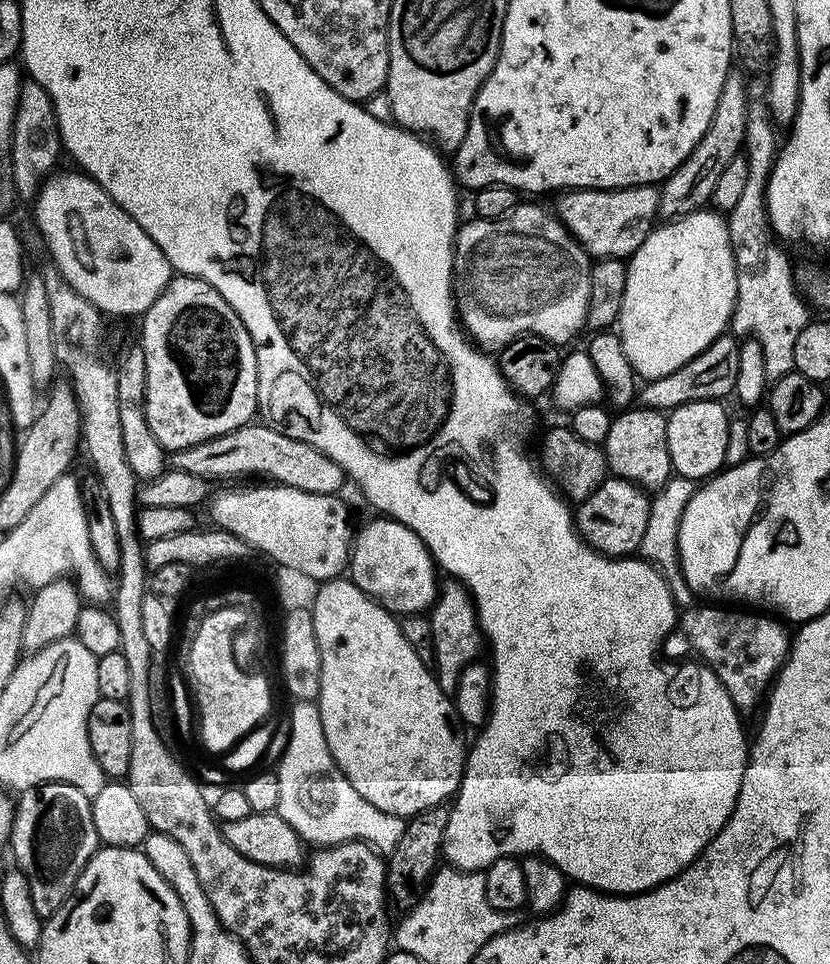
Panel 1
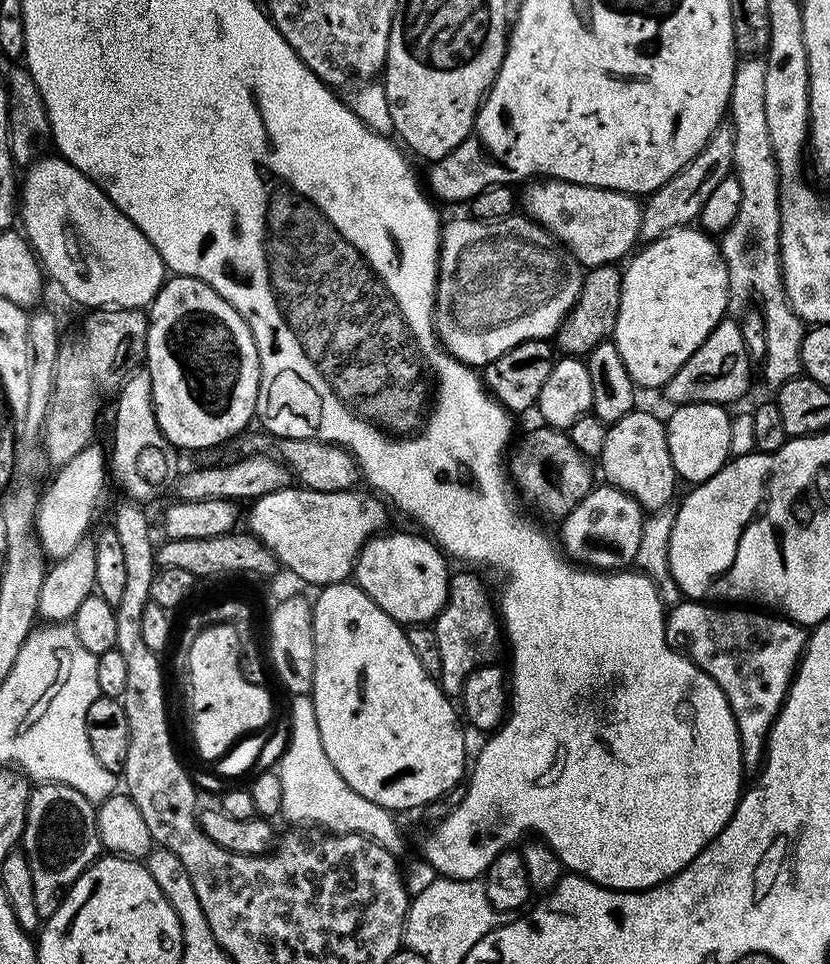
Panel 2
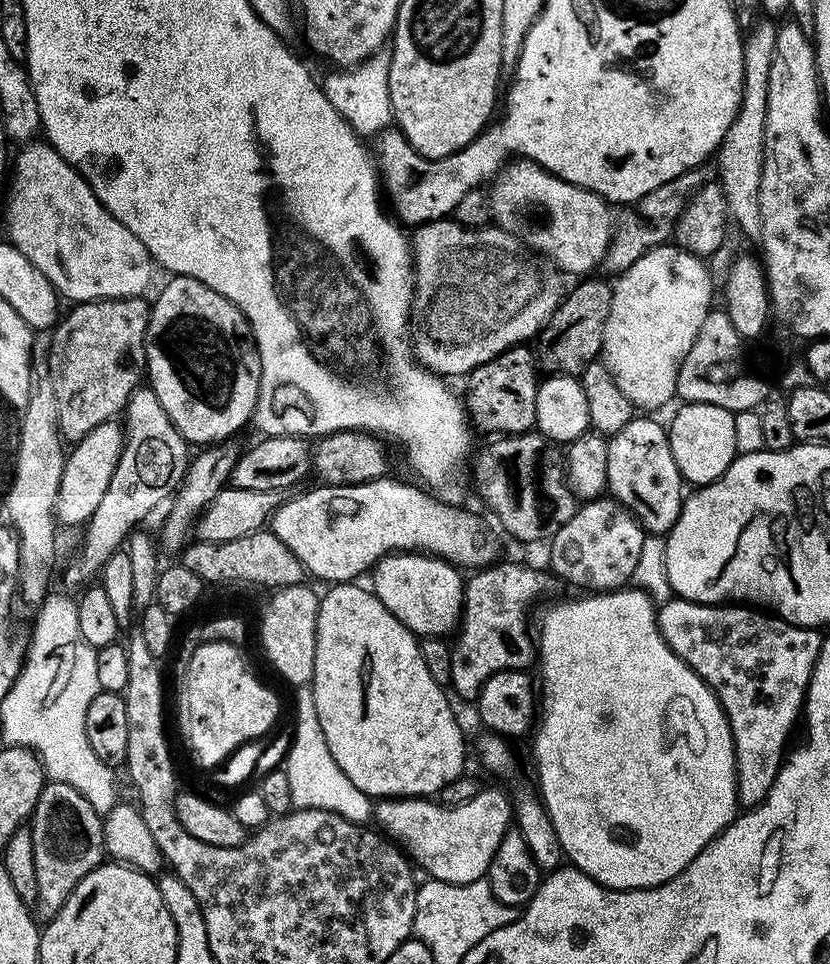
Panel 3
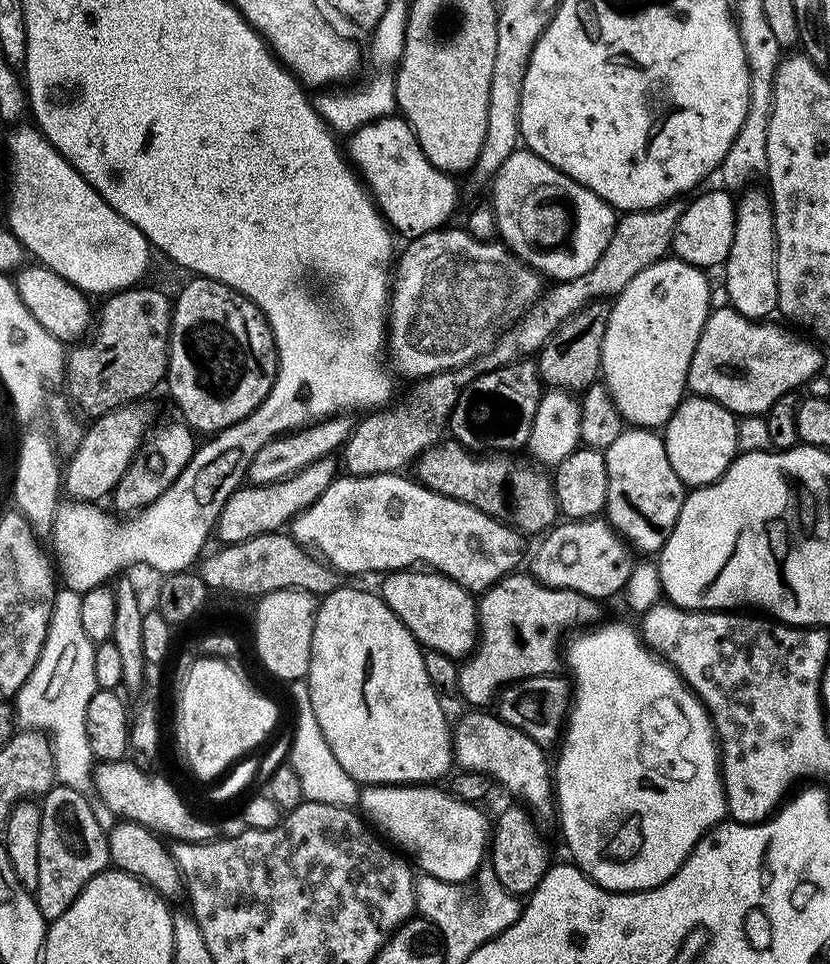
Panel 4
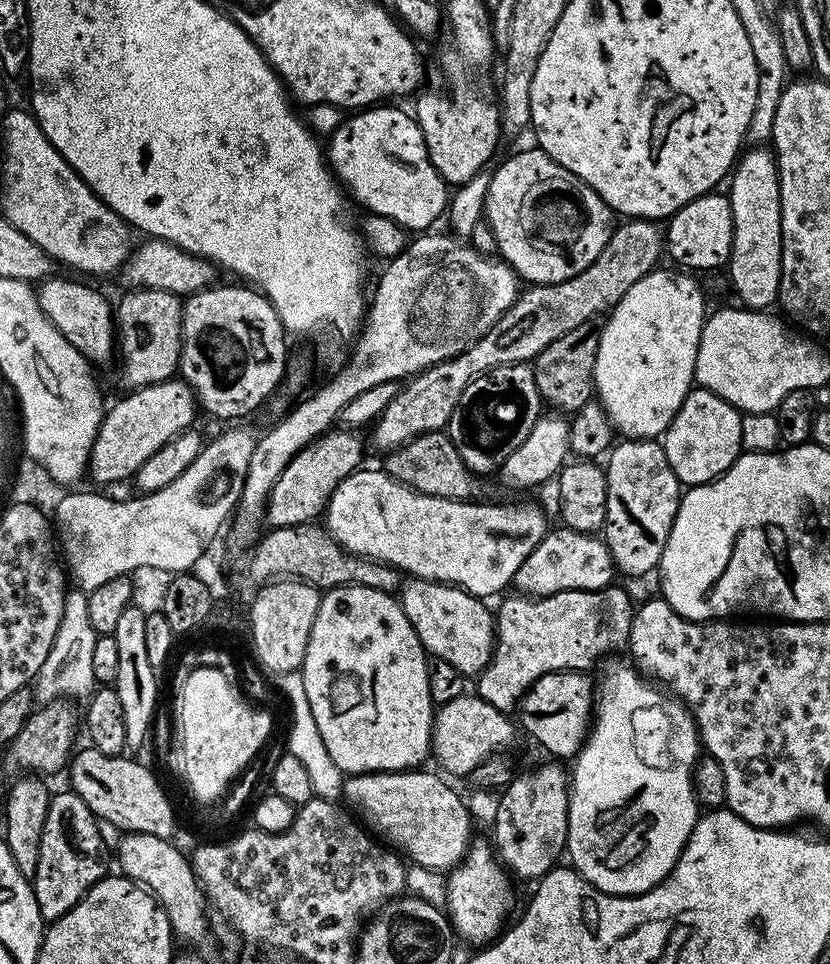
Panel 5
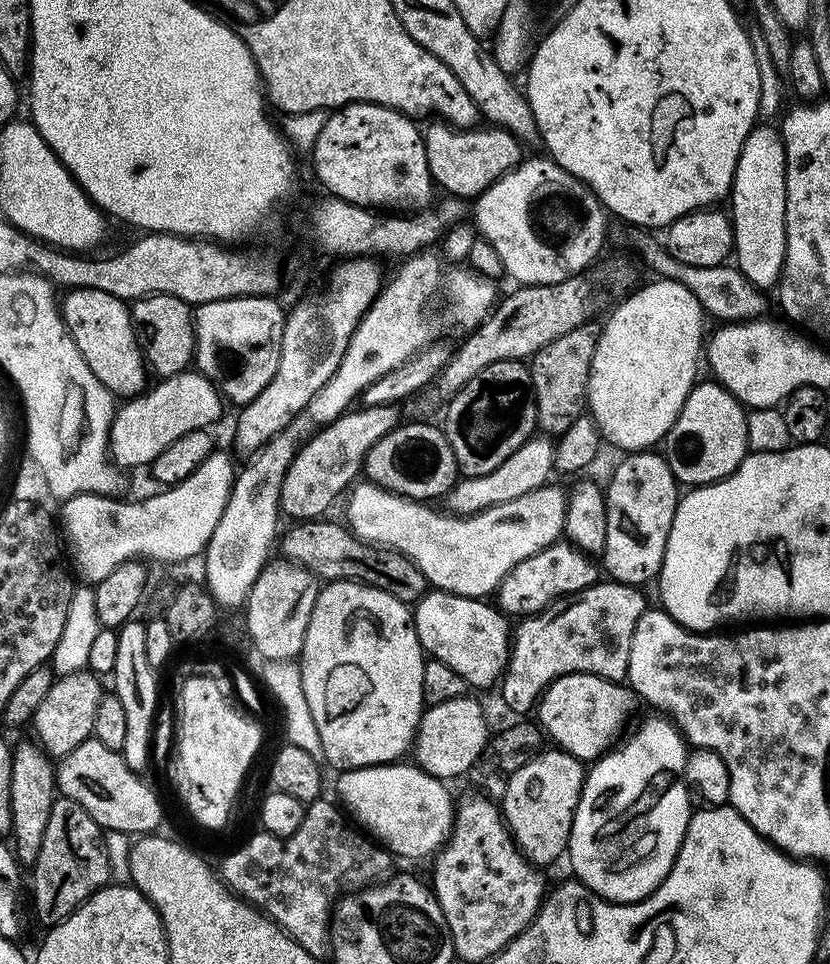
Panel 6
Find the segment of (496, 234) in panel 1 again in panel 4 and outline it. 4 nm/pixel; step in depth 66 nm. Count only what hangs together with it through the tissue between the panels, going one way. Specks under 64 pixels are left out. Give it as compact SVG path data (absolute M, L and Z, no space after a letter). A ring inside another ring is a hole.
M445 226L435 228L432 232L427 232L421 236L415 237L411 241L412 244L404 253L399 253L398 259L394 264L394 279L390 284L390 307L388 309L387 327L390 329L390 352L396 355L396 364L408 376L416 376L415 378L423 378L432 376L435 372L451 372L458 368L463 368L472 360L477 360L483 352L487 352L500 336L505 328L516 323L542 295L542 287L540 288L541 273L525 264L519 256L514 255L511 248L503 242L496 240L479 240L474 238L463 227L452 228L453 226Z

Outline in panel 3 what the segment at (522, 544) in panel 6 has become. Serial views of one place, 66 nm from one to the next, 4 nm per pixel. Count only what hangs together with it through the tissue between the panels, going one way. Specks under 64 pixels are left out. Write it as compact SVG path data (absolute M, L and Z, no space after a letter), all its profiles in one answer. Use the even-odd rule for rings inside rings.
M381 478L361 484L324 484L293 500L292 497L285 499L272 513L270 531L286 542L309 577L329 580L327 583L332 586L355 581L360 578L356 576L362 575L364 571L365 575L383 556L394 552L439 556L464 570L479 570L497 563L496 540L480 525L474 513L463 512L463 507L445 504L423 489L416 490L410 484L392 479Z

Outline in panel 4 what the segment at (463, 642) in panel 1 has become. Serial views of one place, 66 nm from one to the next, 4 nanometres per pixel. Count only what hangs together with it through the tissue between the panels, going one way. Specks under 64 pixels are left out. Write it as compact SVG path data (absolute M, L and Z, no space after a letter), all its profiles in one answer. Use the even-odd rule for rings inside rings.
M524 572L508 573L492 587L485 588L479 597L478 639L470 655L460 664L456 683L459 695L464 695L468 706L491 705L500 689L515 680L549 675L555 669L552 667L556 664L556 651L562 648L560 635L564 628L575 624L588 626L601 619L601 605L597 601L574 590L548 588Z

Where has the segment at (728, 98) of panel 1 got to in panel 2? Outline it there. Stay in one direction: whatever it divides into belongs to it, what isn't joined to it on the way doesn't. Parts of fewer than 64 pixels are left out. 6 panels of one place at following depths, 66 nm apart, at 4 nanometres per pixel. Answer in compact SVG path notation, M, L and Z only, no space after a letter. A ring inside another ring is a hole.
M731 127L715 128L704 149L685 168L678 170L678 174L674 174L670 182L666 182L643 201L640 240L651 242L675 228L686 228L699 221L702 206L706 206L706 198L710 198L710 193L730 175L733 162L734 134Z

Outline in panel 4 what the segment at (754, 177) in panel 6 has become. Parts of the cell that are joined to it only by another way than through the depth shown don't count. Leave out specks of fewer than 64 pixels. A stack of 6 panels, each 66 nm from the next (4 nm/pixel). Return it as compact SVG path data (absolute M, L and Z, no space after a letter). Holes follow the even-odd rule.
M748 190L739 197L736 205L736 229L734 230L734 246L730 246L728 261L722 266L724 272L724 292L728 295L727 303L747 319L767 321L771 312L777 311L778 302L778 270L776 269L776 223L772 217L772 198L767 191L752 192Z

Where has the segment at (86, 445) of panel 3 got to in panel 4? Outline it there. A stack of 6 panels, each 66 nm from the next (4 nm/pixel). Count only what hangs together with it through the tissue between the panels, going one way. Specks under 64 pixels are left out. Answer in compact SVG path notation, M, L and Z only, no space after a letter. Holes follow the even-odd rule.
M133 402L124 405L123 408L115 408L106 414L95 417L91 421L92 424L83 429L80 437L80 443L76 445L71 453L72 458L67 460L66 467L62 472L62 484L66 489L67 495L72 500L82 500L85 502L100 502L103 501L109 494L116 491L116 483L122 478L122 474L126 474L126 466L130 466L130 462L136 456L136 451L140 449L144 443L144 437L149 431L150 423L148 424L148 412L139 403Z

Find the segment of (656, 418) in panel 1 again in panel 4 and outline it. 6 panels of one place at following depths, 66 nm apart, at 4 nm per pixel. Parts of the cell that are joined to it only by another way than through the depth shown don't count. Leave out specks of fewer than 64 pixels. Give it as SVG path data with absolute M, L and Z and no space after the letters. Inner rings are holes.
M628 426L612 445L603 449L603 454L608 475L608 523L622 533L629 548L637 553L659 553L678 522L686 495L686 485L674 474L670 458L666 458L663 435L651 428Z

